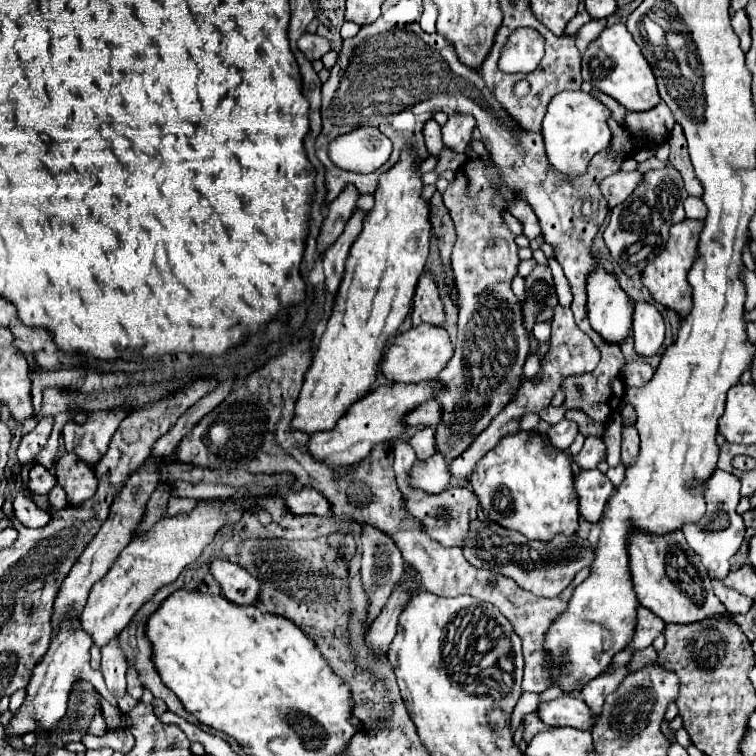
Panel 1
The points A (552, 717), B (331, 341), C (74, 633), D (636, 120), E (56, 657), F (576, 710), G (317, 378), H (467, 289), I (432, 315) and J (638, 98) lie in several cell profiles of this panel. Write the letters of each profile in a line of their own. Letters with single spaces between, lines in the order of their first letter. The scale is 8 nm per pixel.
A F
B G
C E
D
H
I
J

